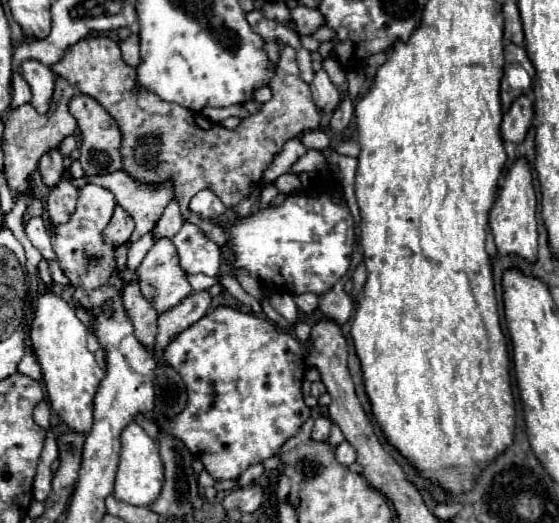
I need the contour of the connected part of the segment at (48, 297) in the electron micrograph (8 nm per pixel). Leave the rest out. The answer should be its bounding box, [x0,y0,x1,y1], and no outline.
[30,292,106,434]

